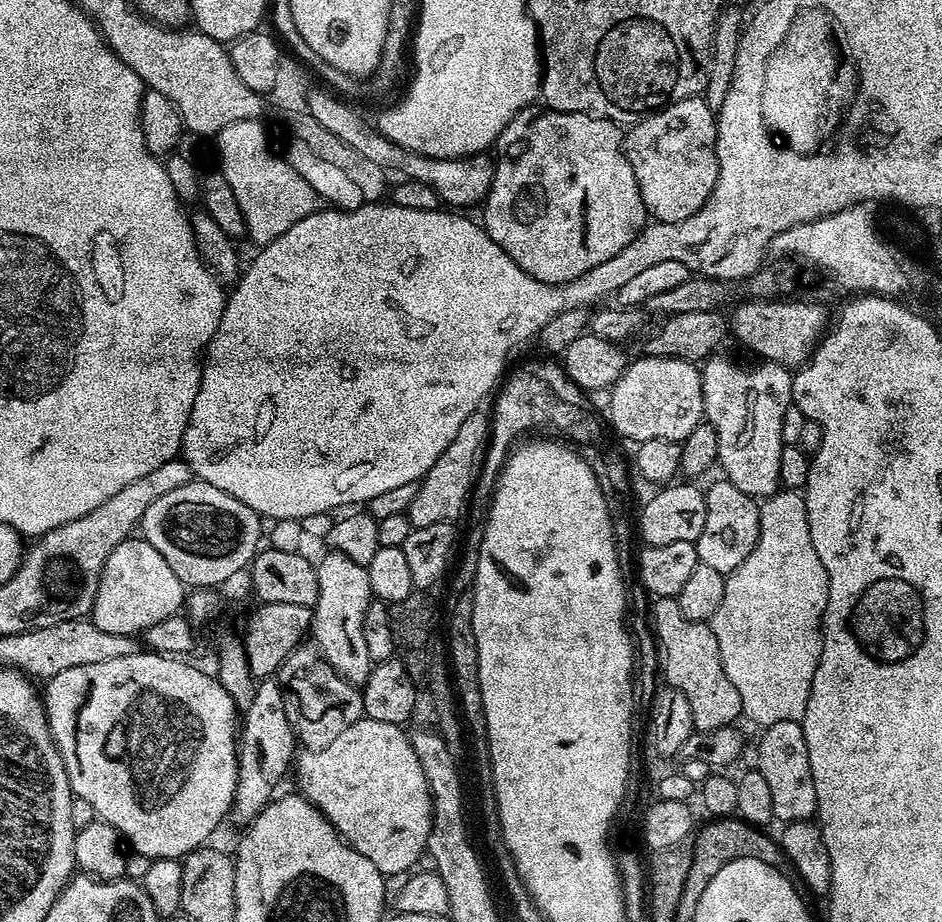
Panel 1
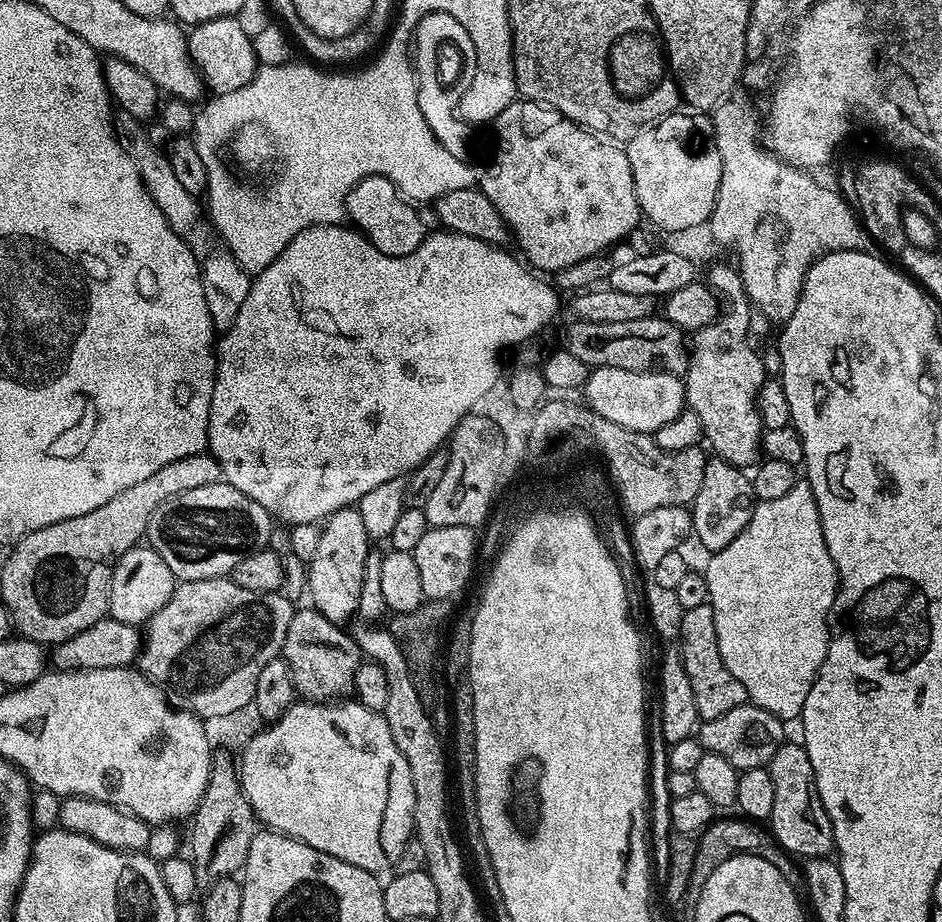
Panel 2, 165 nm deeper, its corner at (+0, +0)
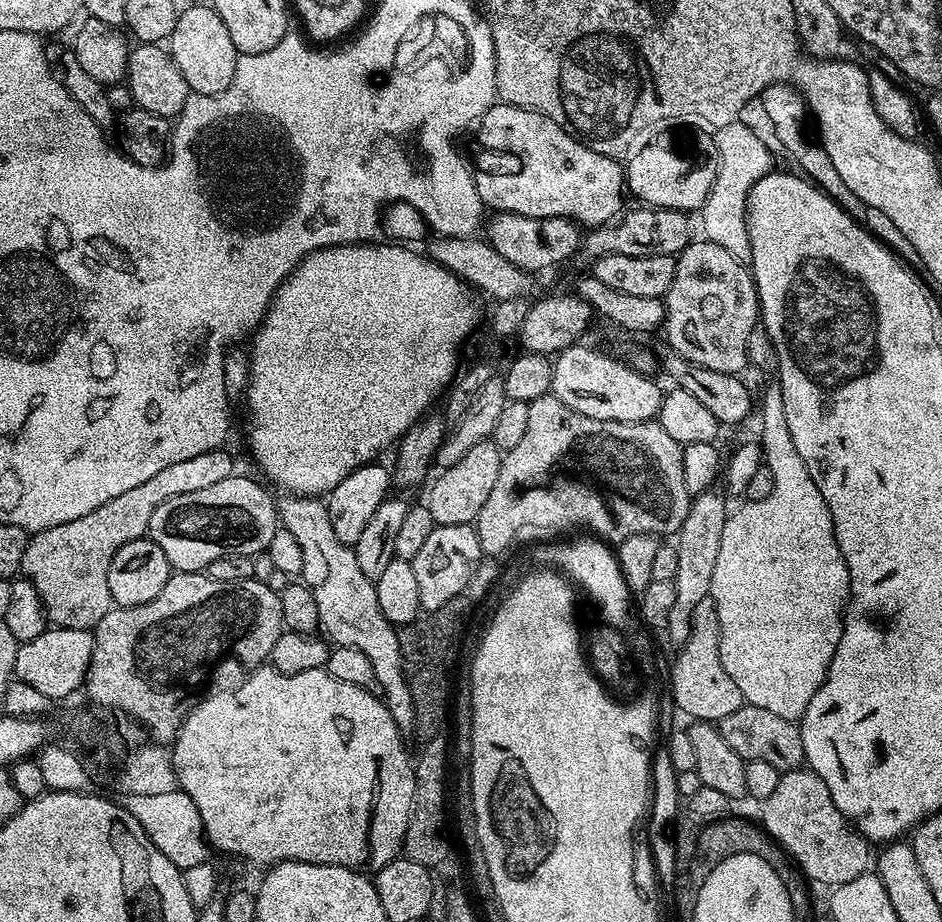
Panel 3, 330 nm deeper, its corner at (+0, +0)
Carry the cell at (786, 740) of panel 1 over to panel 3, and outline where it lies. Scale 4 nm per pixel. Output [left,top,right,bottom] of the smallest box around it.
[759,766,870,886]

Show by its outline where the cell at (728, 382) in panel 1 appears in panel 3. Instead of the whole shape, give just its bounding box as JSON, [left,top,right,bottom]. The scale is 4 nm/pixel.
[663,238,760,376]

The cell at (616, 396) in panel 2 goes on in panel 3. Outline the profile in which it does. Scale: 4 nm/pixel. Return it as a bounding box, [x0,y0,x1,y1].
[551,346,662,422]

